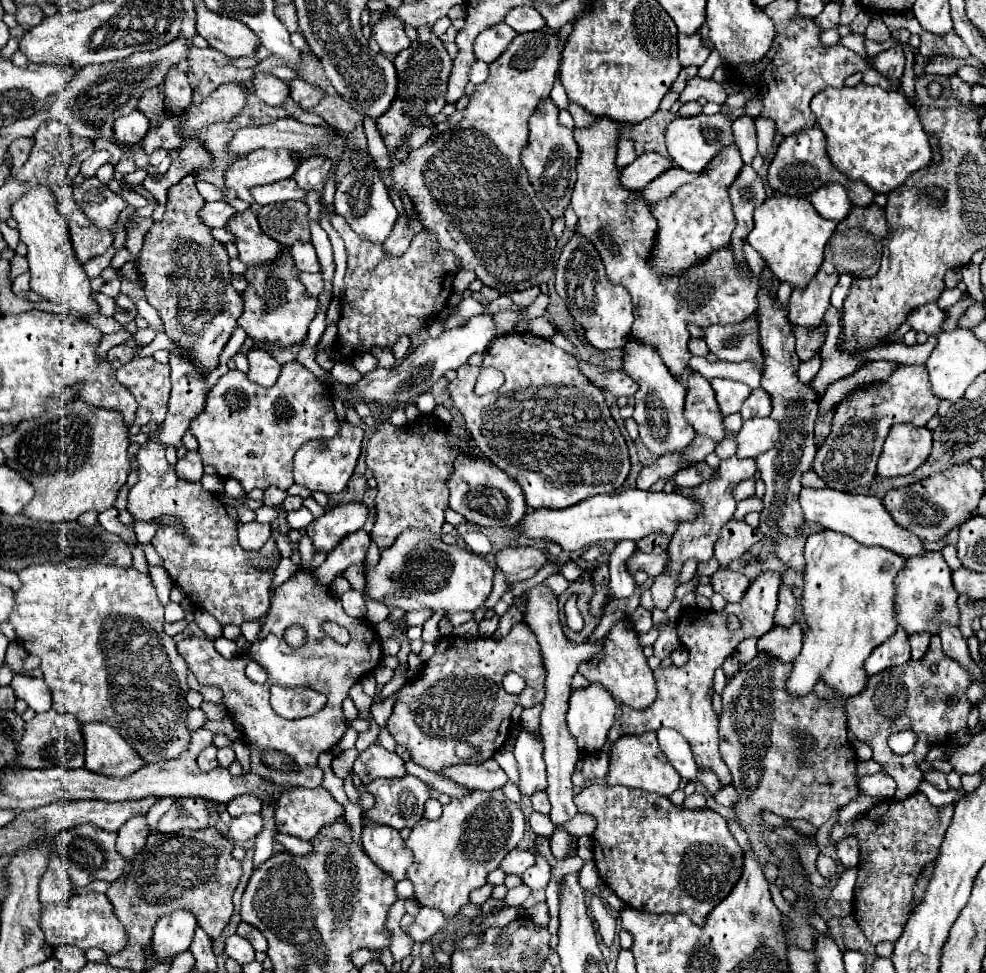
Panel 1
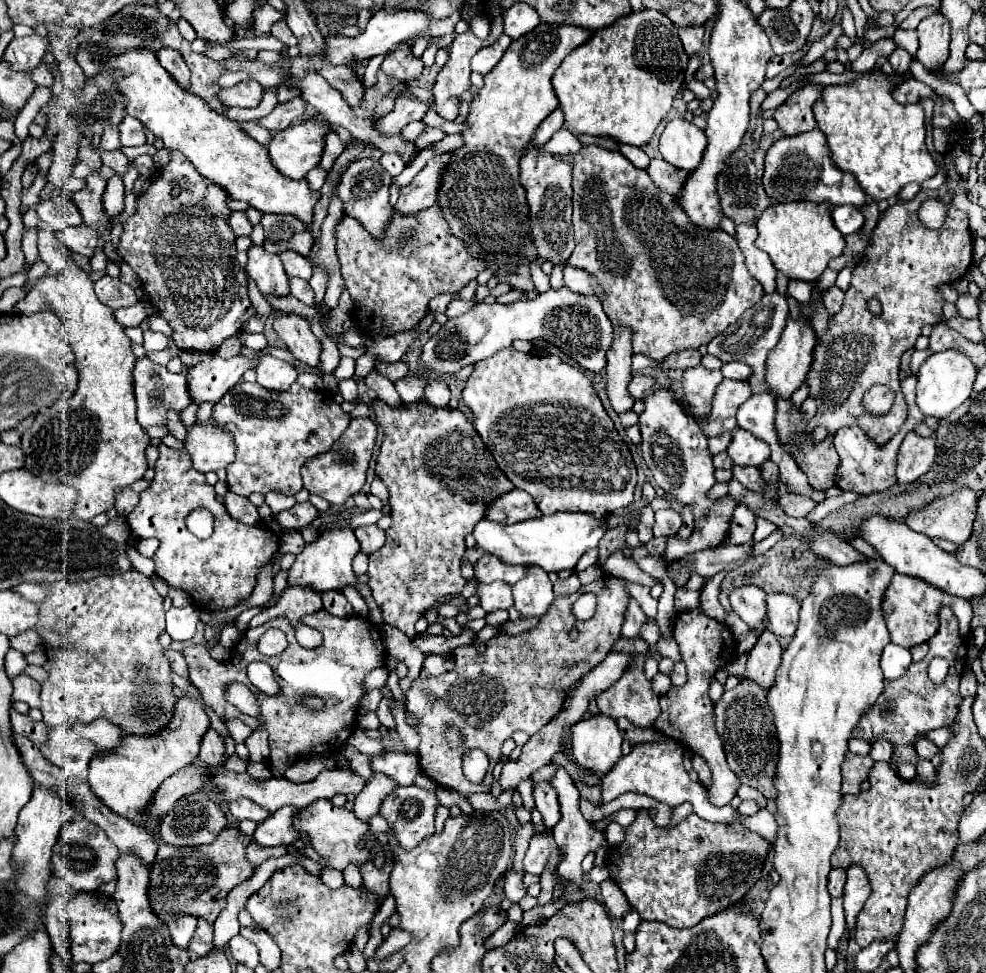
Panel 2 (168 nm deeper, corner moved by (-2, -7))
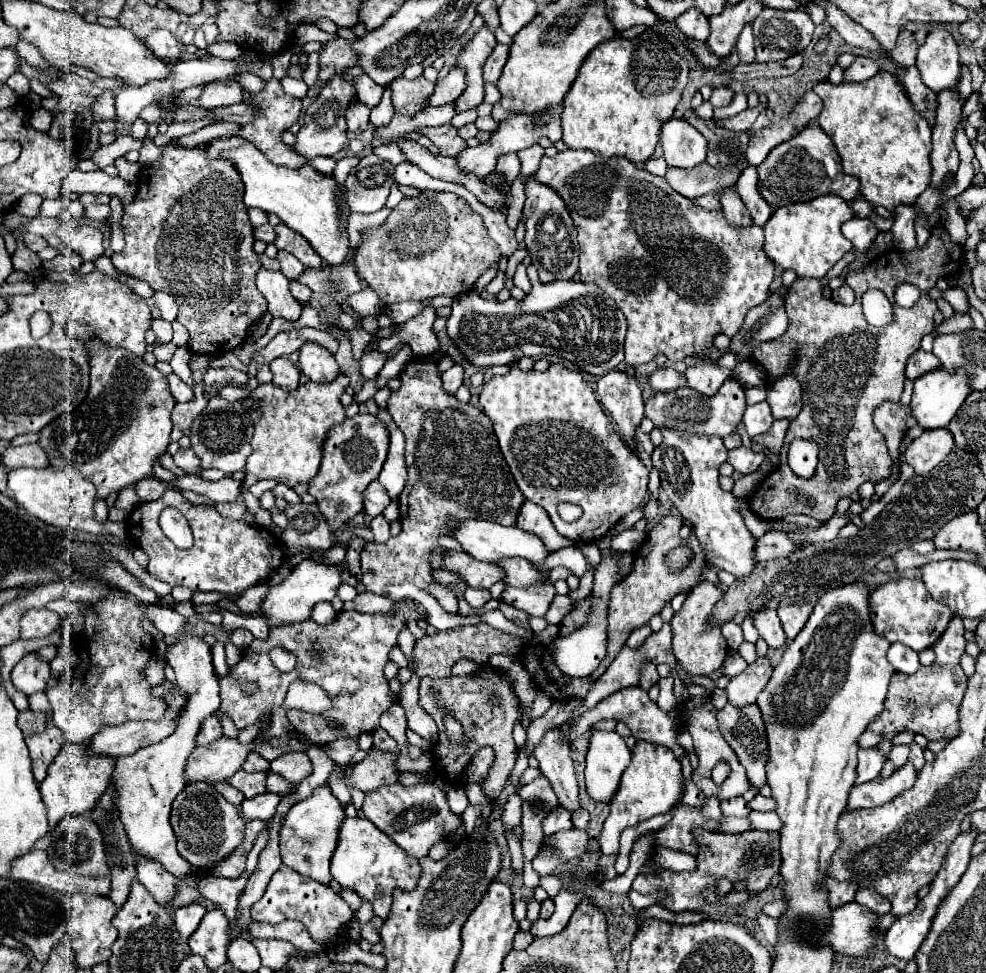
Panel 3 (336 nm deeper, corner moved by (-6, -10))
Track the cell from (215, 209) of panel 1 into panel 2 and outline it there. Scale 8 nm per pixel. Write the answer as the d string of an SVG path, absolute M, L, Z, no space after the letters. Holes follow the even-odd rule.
M234 211L228 219L228 223L232 225L232 231L240 237L240 235L250 235L252 233L252 223L248 221L248 215L246 213L238 213Z

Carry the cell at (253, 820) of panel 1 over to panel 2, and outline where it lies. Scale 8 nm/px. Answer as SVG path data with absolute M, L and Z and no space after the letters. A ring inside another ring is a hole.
M286 805L282 809L278 809L276 813L272 813L266 821L262 821L256 829L256 843L264 845L264 847L290 847L294 841L300 839L308 839L308 835L300 829L294 829L294 817L300 813L298 807Z

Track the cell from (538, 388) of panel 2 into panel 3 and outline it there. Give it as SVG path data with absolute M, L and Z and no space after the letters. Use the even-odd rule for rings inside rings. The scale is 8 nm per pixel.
M516 362L508 366L510 372L506 376L492 376L492 380L484 384L480 392L480 408L494 426L494 434L510 466L510 472L514 474L514 480L526 500L540 504L548 512L558 534L574 542L596 542L598 538L606 536L620 518L640 506L646 496L648 468L628 446L624 446L610 418L596 400L594 390L580 372L566 370L560 364L552 364L544 372L524 372ZM562 502L580 506L582 516L576 522L564 522L558 516L558 504Z

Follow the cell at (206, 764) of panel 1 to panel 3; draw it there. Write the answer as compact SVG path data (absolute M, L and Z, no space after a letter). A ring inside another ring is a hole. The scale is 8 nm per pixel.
M210 716L202 722L202 728L196 736L196 744L198 746L208 746L210 742L216 742L218 738L222 738L222 726L220 726L220 718L218 716Z

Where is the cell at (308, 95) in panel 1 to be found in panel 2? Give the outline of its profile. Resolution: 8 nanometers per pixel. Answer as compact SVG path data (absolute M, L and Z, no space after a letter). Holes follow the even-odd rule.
M296 97L296 99L288 101L288 103L278 103L266 117L258 119L258 123L268 131L282 131L292 121L300 119L302 115L304 115L304 99Z

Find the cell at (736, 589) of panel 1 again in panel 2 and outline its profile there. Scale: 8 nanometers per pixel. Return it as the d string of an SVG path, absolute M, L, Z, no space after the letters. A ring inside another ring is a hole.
M746 585L738 587L738 591L732 591L730 595L732 609L740 615L740 619L750 627L754 633L764 631L766 623L766 593L760 587Z

